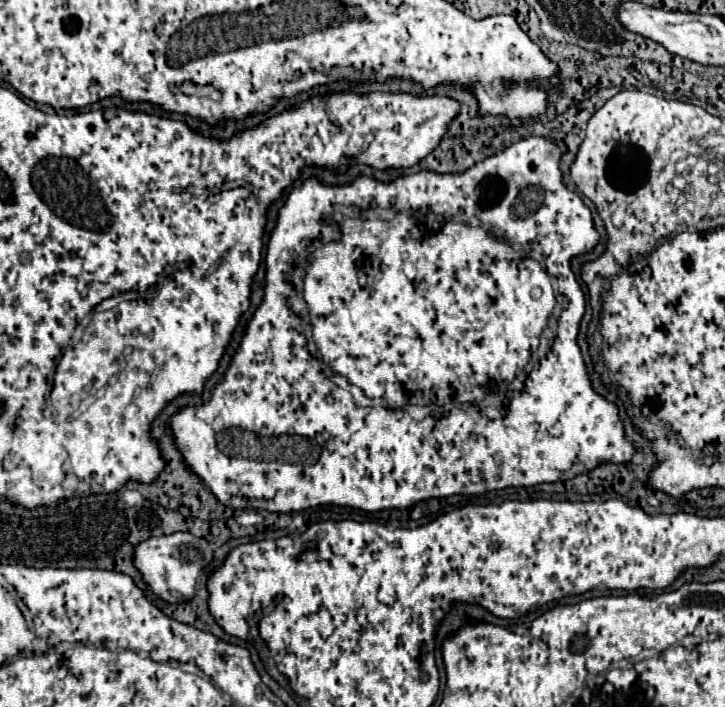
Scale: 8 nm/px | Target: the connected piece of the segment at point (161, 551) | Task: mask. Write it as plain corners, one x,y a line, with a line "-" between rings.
176,532
170,536
148,538
146,542
138,544
134,552
134,566
142,572
144,582
150,584
152,590
162,600
172,602
172,604
182,604
194,598
196,580
200,572
212,564
212,560
214,560
214,550
210,542
190,532

